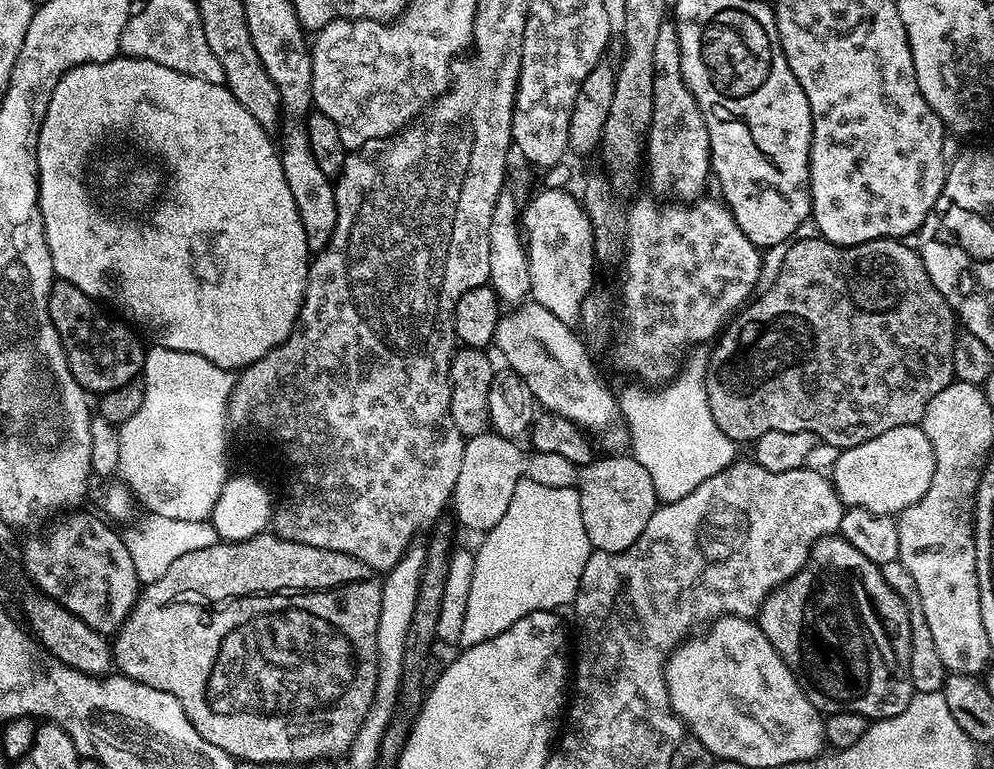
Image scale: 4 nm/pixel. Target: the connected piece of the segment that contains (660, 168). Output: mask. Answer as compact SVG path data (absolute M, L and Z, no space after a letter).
M675 23L661 26L654 51L653 116L646 133L646 166L651 191L669 192L669 197L680 202L701 199L704 187L710 184L712 151L710 134L706 130L706 118L690 94L682 78L680 43Z

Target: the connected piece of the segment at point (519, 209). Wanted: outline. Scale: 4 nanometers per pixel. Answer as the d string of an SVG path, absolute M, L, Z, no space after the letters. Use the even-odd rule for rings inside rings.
M511 173L504 181L504 186L496 199L491 214L489 239L489 285L496 292L501 305L517 306L525 303L531 295L529 264L527 249L522 243L520 219L530 191L525 178L520 174ZM520 231L520 234L518 232Z

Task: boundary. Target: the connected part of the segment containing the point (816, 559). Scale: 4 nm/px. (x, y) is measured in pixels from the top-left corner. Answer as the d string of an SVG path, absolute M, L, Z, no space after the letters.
M823 536L810 550L798 574L775 588L760 608L760 628L790 666L798 686L821 713L853 712L869 721L902 714L914 695L910 682L910 620L898 594L886 586L880 565L854 550L843 536Z

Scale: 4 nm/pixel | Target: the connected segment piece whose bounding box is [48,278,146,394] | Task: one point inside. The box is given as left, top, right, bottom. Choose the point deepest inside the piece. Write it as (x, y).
(102, 353)

